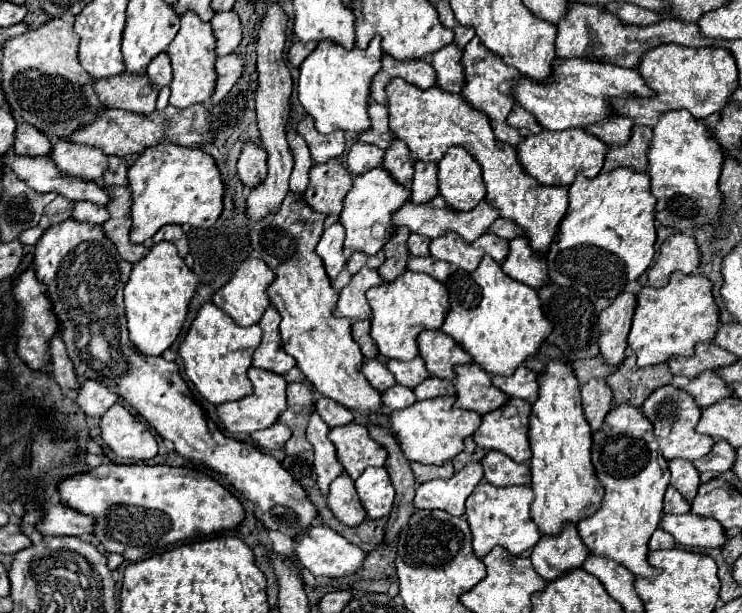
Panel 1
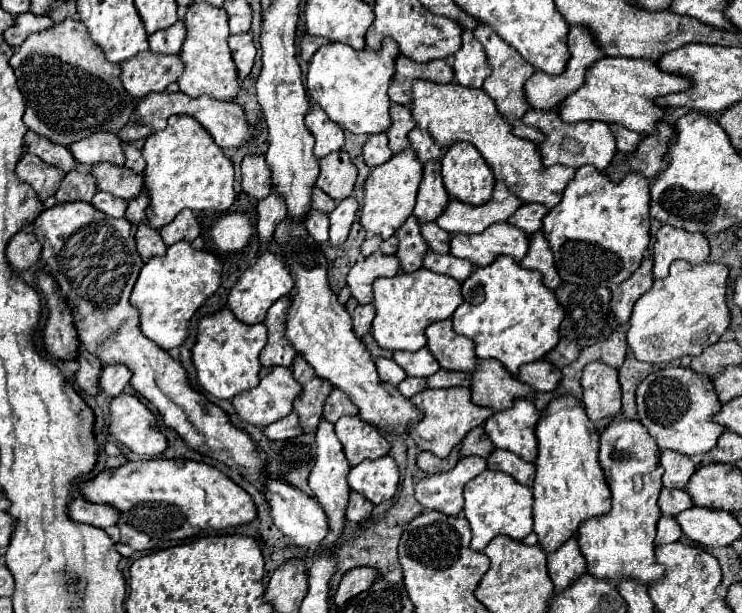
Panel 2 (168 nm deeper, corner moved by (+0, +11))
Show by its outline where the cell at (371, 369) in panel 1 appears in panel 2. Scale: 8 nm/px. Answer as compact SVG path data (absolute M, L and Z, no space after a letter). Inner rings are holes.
M375 359L375 365L377 365L377 371L379 371L379 377L381 381L385 383L391 383L391 385L399 385L407 375L403 373L403 369L393 361L393 359Z

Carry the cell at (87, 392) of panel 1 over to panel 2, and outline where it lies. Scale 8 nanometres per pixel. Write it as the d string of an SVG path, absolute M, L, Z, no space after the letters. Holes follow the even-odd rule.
M109 365L103 367L99 373L99 389L107 395L107 397L115 397L123 391L123 387L129 383L129 369L125 369L125 365Z

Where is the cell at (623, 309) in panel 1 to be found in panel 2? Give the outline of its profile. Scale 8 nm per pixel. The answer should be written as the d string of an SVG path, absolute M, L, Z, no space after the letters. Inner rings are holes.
M645 257L643 263L641 263L641 267L639 267L627 281L623 281L621 285L617 285L617 289L611 293L609 309L611 309L611 313L615 315L615 319L617 319L619 325L623 325L623 323L629 321L635 301L637 301L645 291L651 289L651 283L653 283L651 267L653 267L653 261L649 261L649 259Z

